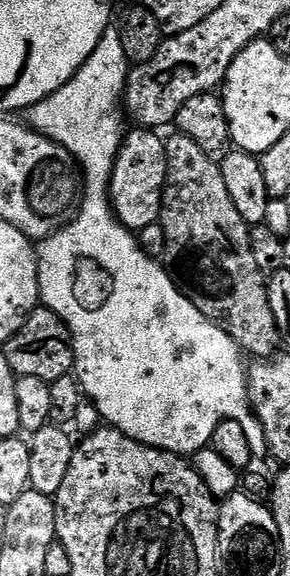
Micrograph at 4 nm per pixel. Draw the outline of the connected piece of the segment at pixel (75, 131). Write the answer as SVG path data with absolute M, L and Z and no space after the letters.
M110 28L99 40L95 52L87 56L87 60L77 71L75 76L63 88L56 90L51 96L47 96L39 104L30 106L27 111L28 125L38 130L40 134L46 134L52 142L59 142L69 149L69 153L77 159L79 169L83 175L83 197L80 207L73 219L61 230L50 234L48 238L40 239L35 250L35 261L37 263L37 293L40 301L51 312L58 314L69 326L73 337L73 351L75 352L75 377L81 384L84 397L92 402L97 413L113 429L139 440L156 450L166 450L172 454L192 456L199 450L206 449L212 443L213 433L220 422L238 422L243 424L243 432L247 432L247 440L251 444L251 452L254 459L261 460L266 457L267 447L265 445L265 433L261 422L251 413L249 404L249 387L247 385L247 366L243 359L243 351L223 328L219 328L214 322L209 322L199 308L195 308L192 298L184 293L180 286L173 281L172 274L160 261L151 260L148 254L142 250L141 243L134 237L131 231L117 221L117 215L113 212L113 204L109 200L109 181L113 175L113 165L117 159L117 151L120 150L123 141L123 129L121 130L121 114L123 118L122 102L125 97L125 81L129 79L131 65L124 55L122 41L116 28Z

